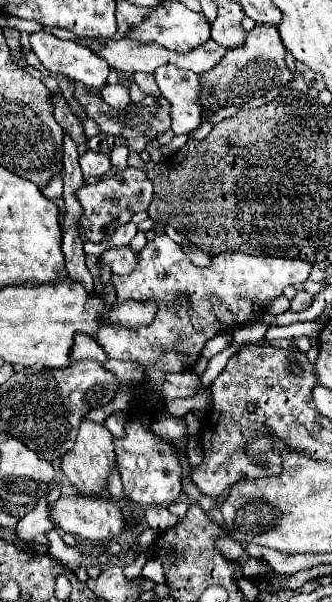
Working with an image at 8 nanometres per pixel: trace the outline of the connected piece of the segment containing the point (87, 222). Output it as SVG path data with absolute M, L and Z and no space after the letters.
M127 167L125 171L117 173L115 177L107 177L99 183L93 183L93 185L85 183L75 193L75 197L83 207L83 213L79 217L79 235L81 235L81 239L101 243L101 241L111 239L111 235L117 227L129 223L133 213L147 211L147 207L151 203L151 197L153 197L153 185L141 169Z

